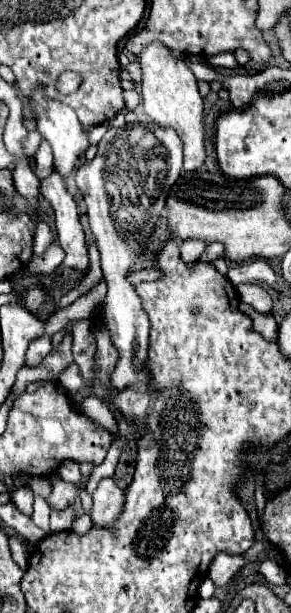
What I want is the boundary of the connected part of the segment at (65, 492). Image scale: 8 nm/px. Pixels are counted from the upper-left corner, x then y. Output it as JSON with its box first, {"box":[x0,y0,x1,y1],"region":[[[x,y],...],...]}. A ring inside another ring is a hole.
{"box":[46,481,78,509],"region":[[[58,481],[50,493],[50,497],[46,499],[50,509],[66,509],[74,503],[74,499],[78,497],[78,485],[66,483],[66,481]]]}

